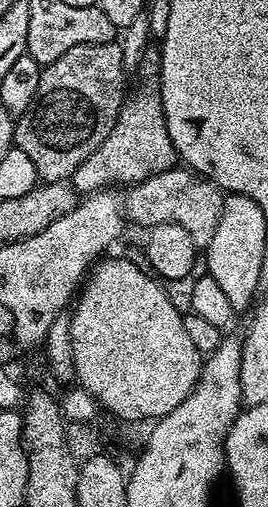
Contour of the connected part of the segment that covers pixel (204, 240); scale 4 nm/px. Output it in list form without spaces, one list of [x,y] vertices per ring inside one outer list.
[[[174,167],[159,175],[151,175],[151,179],[138,181],[128,186],[124,194],[125,216],[130,222],[144,227],[152,227],[159,223],[175,223],[191,235],[191,243],[199,251],[205,250],[211,243],[211,235],[215,235],[215,227],[219,227],[219,215],[223,211],[226,194],[206,181],[204,177],[185,167]]]

